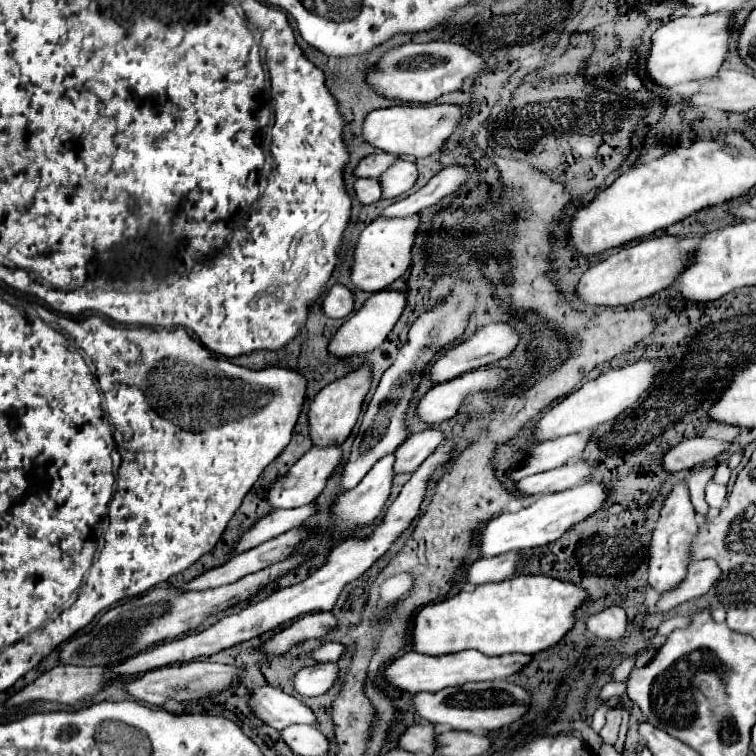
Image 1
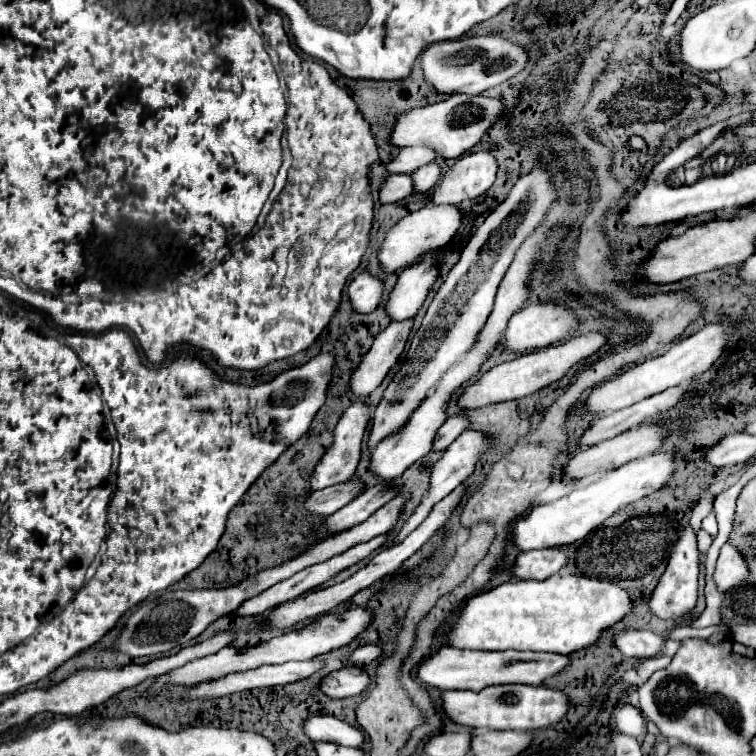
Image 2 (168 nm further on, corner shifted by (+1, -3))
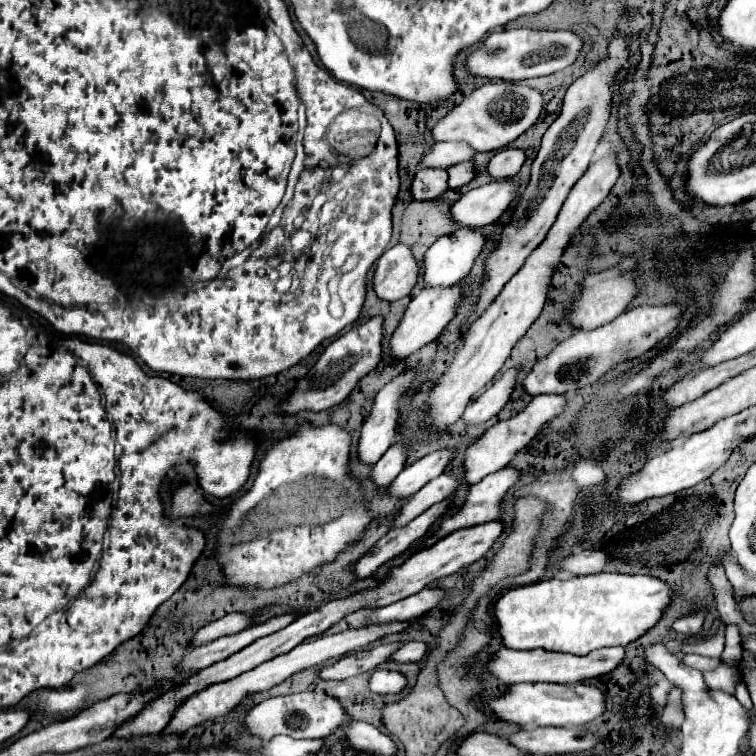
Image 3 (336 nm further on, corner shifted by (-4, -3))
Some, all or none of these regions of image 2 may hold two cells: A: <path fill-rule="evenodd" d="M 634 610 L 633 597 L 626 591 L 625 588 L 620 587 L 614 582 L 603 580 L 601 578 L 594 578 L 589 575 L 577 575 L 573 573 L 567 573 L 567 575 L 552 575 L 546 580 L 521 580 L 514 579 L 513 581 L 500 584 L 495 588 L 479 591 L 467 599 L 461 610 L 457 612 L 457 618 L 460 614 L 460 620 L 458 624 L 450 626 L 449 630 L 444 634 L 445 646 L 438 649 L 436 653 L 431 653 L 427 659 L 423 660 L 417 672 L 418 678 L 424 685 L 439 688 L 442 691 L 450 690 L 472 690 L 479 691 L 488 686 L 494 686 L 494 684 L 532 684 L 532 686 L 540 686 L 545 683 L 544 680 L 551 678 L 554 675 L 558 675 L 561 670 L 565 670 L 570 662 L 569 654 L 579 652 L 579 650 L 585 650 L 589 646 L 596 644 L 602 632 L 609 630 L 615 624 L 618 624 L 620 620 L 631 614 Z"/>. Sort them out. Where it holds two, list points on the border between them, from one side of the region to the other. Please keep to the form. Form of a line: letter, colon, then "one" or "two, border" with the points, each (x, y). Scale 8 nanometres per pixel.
A: two, border (445, 646), (479, 650), (518, 649), (548, 651), (568, 655)

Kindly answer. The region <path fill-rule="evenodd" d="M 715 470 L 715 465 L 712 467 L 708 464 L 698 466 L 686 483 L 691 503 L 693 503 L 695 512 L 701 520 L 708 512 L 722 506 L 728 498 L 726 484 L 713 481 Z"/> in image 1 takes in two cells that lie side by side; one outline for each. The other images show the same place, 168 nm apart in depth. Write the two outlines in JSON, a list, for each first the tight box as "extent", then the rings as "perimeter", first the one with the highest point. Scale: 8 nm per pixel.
[{"extent":[686,464,715,520],"perimeter":[[[708,464],[698,466],[686,483],[688,485],[691,503],[693,503],[695,512],[701,520],[711,511],[710,507],[707,506],[707,502],[704,501],[704,489],[707,482],[713,480],[715,470],[715,465],[712,467]]]},{"extent":[704,480,728,510],"perimeter":[[[711,480],[705,486],[704,501],[707,502],[707,506],[711,510],[714,510],[726,502],[726,498],[728,498],[727,494],[726,484],[719,484]]]}]

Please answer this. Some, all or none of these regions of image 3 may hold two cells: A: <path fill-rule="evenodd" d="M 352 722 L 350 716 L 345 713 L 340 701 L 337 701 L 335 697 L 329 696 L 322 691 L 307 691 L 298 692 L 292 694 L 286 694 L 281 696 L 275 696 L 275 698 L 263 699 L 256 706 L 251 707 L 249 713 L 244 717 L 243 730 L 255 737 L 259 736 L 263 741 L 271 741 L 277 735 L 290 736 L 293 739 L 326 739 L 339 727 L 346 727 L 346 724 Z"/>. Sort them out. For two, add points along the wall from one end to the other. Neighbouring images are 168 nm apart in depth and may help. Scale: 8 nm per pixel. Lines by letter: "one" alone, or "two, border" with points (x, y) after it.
A: one

